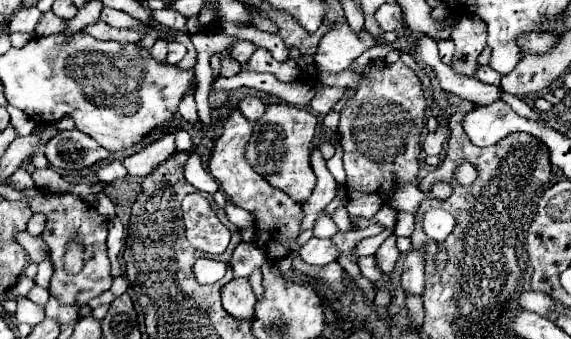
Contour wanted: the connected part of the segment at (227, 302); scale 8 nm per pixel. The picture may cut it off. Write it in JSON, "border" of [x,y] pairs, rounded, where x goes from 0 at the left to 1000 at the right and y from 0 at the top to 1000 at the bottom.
{"border":[[[406,823],[385,853],[389,906],[420,947],[445,947],[445,894],[448,876],[434,823]]]}

